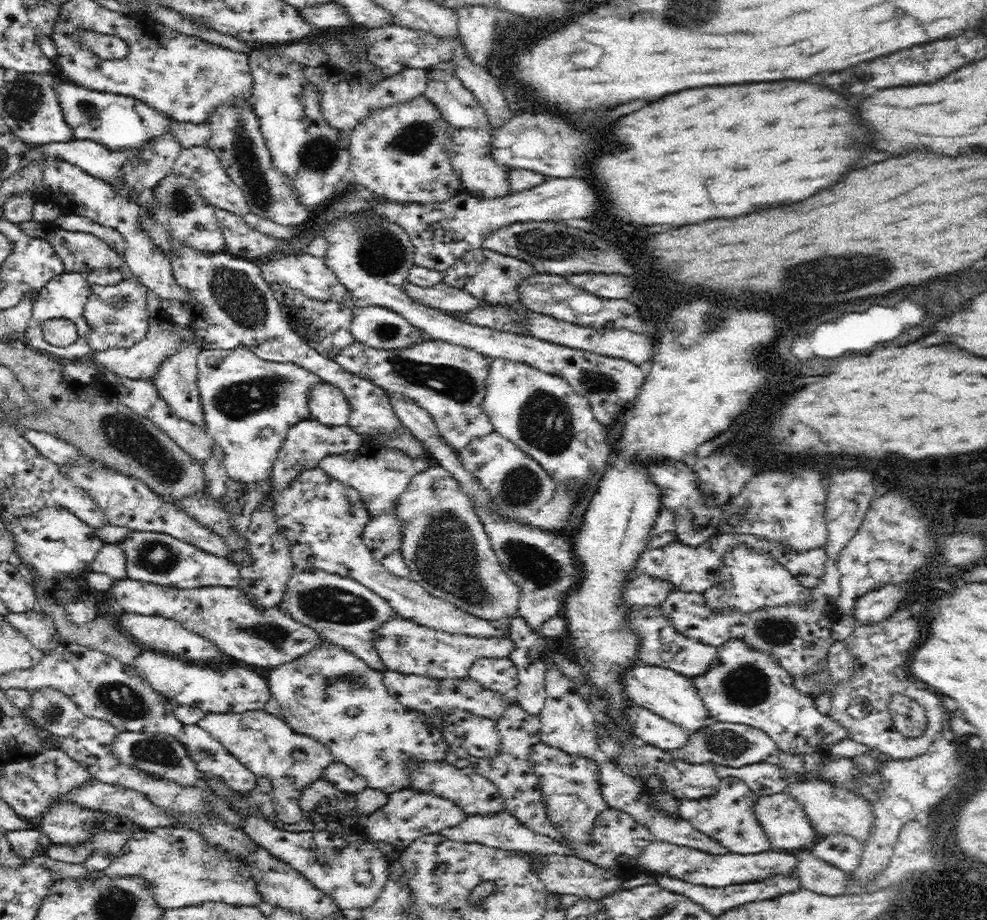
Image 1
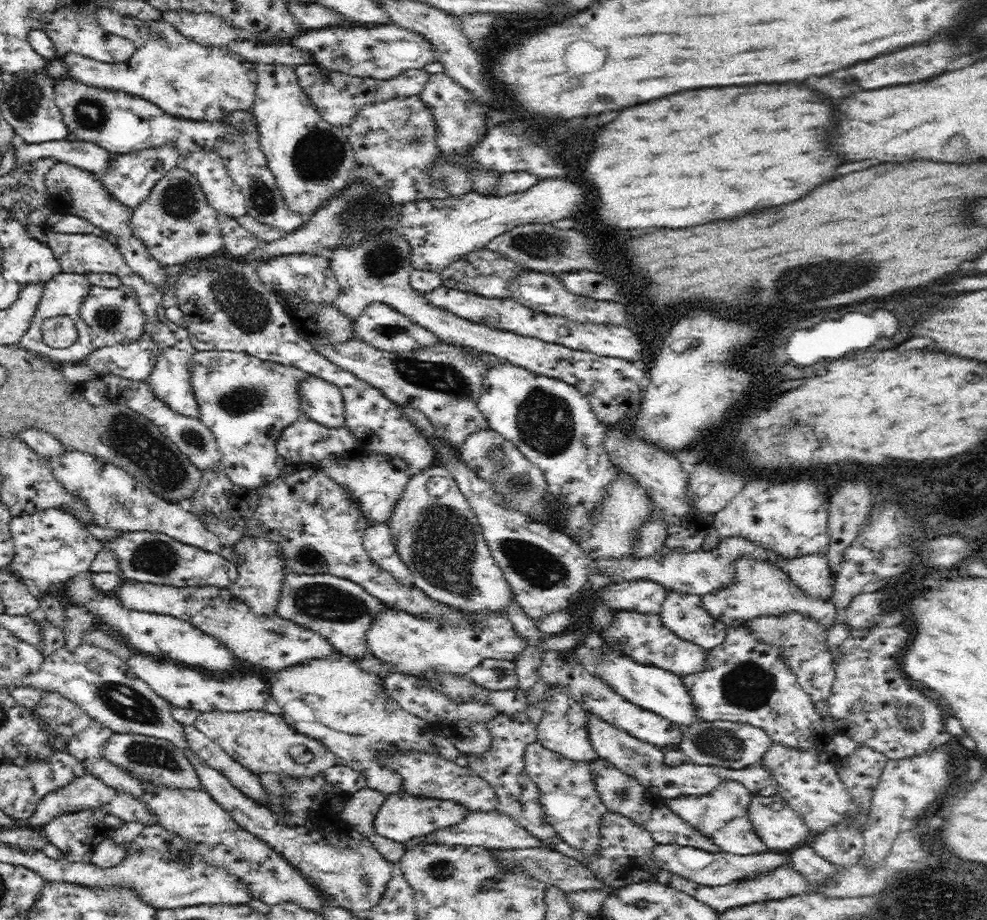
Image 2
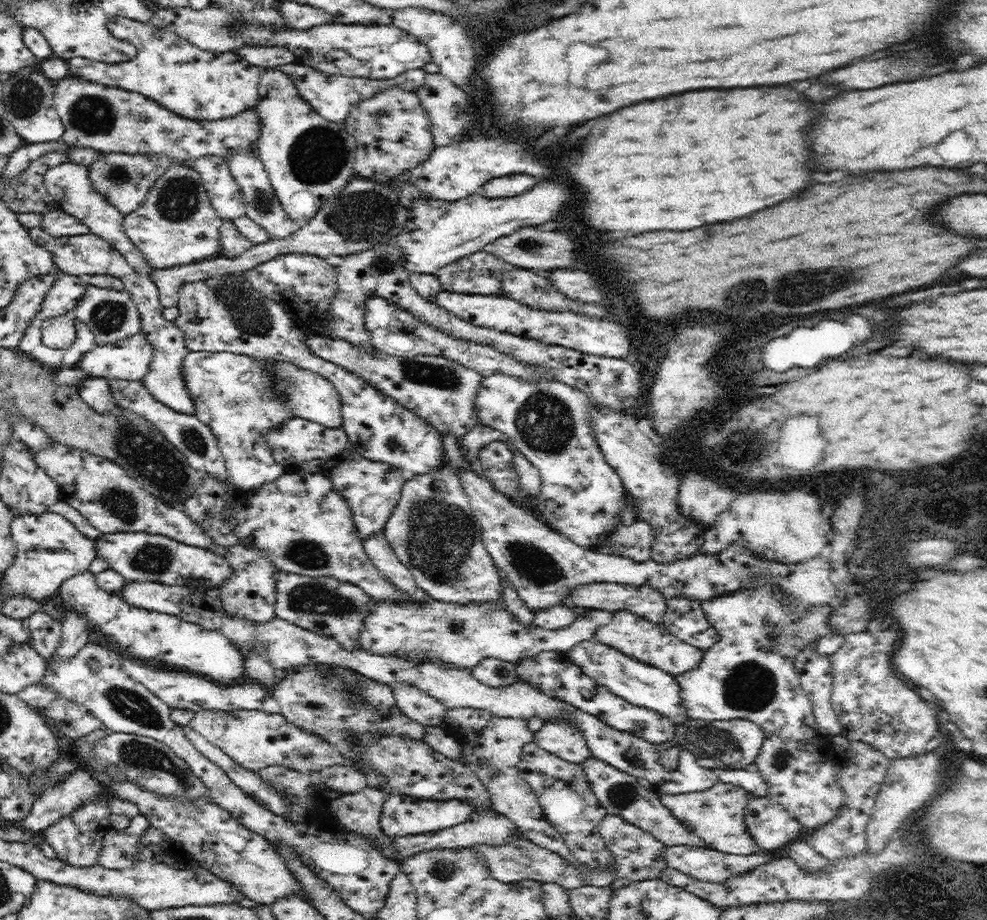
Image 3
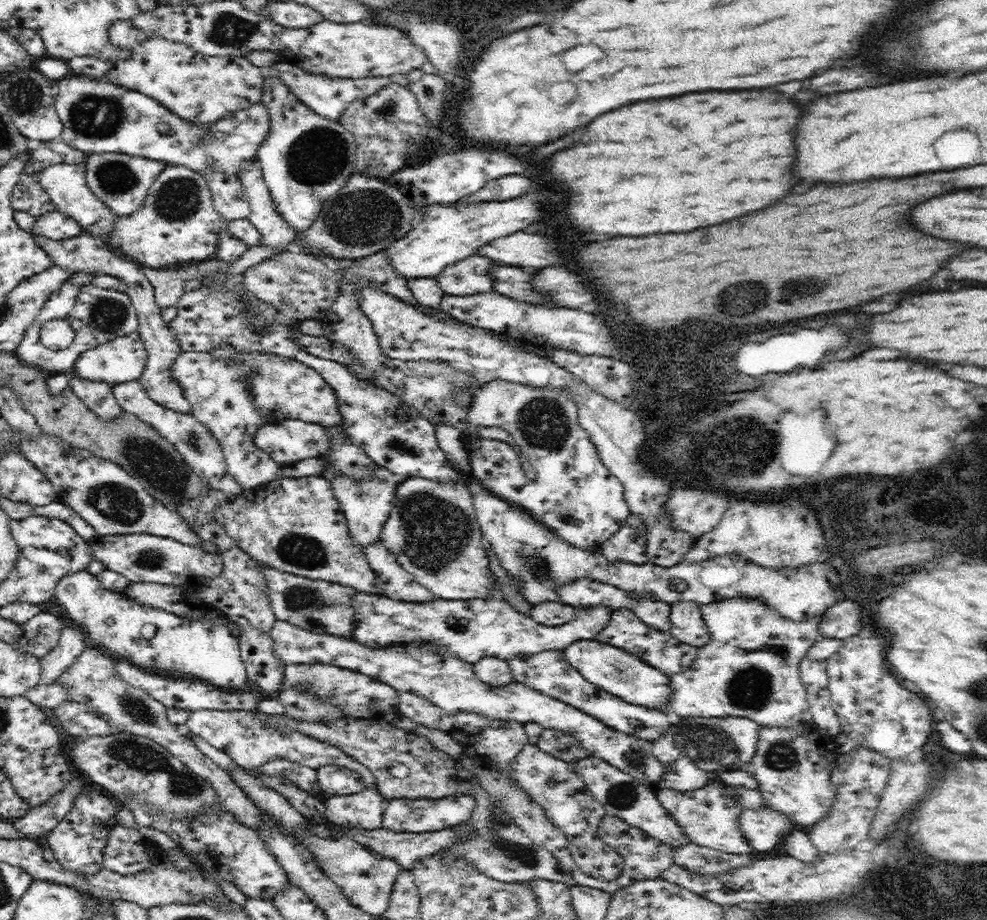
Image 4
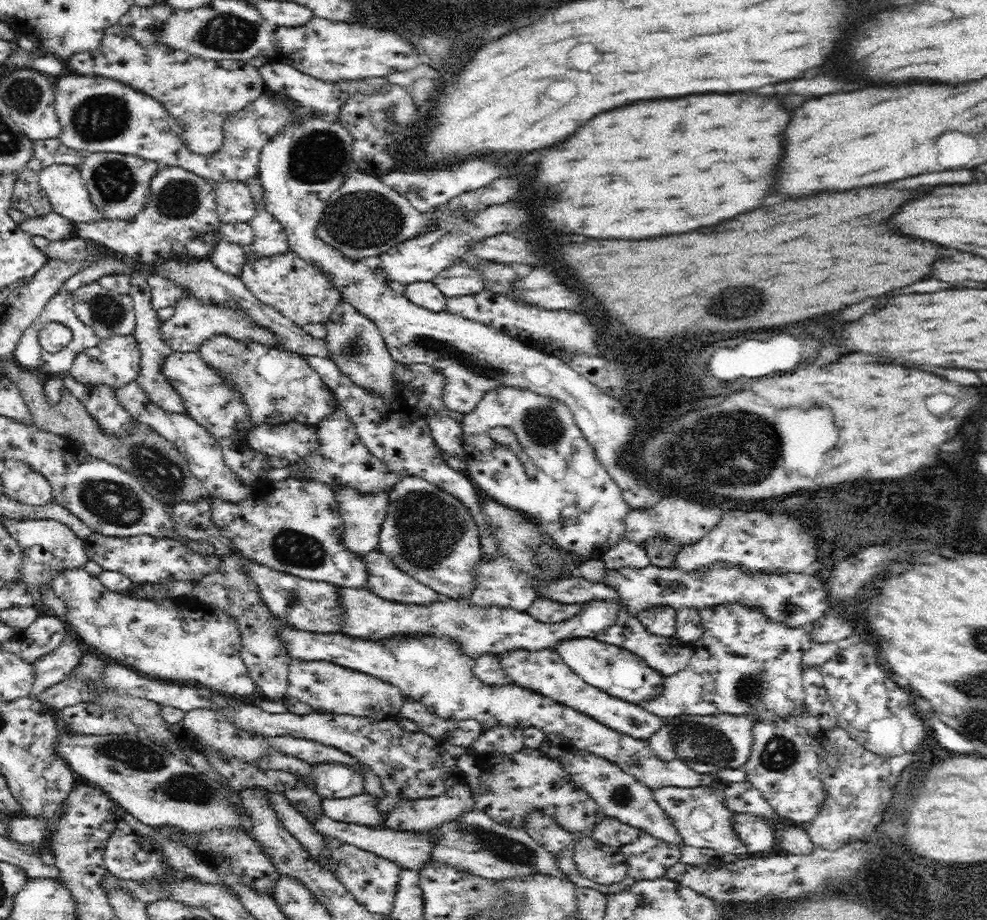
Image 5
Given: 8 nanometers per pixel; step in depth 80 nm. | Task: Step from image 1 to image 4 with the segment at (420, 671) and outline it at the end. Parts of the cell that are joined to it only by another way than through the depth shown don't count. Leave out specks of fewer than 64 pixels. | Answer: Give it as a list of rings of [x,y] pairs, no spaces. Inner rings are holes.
[[[360,593],[358,599],[360,599],[361,614],[357,618],[354,640],[362,646],[367,649],[408,648],[408,646],[416,649],[430,648],[438,652],[439,656],[450,657],[451,660],[462,661],[468,665],[476,664],[484,657],[498,657],[509,661],[521,654],[532,656],[542,651],[565,651],[575,642],[594,640],[598,631],[602,630],[602,626],[606,626],[611,616],[611,611],[604,606],[592,606],[589,609],[578,609],[576,617],[565,625],[549,627],[539,625],[532,618],[521,616],[501,596],[472,601],[447,601],[434,598],[424,602],[408,602],[388,596],[372,597],[369,594]]]

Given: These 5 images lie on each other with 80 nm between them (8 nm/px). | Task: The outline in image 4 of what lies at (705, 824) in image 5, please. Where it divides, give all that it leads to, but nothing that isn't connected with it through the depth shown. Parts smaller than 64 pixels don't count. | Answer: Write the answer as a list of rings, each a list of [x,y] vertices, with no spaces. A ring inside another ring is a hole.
[[[718,780],[688,793],[676,793],[670,789],[659,790],[656,793],[662,806],[669,810],[685,833],[692,838],[692,842],[732,854],[754,852],[755,848],[741,827],[741,816],[745,808],[742,806],[742,795],[734,786]]]

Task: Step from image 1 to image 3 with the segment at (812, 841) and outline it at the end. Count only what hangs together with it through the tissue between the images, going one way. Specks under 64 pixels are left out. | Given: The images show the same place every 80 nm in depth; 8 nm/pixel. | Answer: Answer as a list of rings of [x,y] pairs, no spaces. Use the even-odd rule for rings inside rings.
[[[753,795],[748,801],[746,822],[765,850],[788,848],[798,840],[802,823],[770,796]]]

